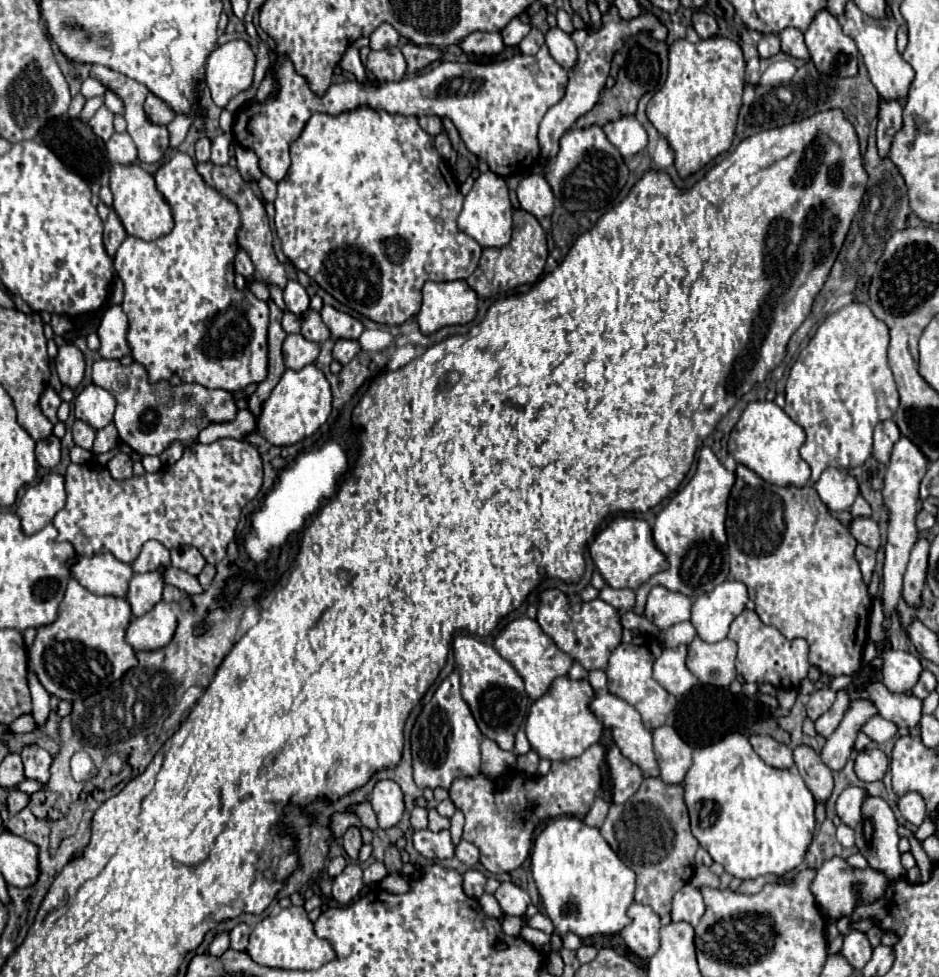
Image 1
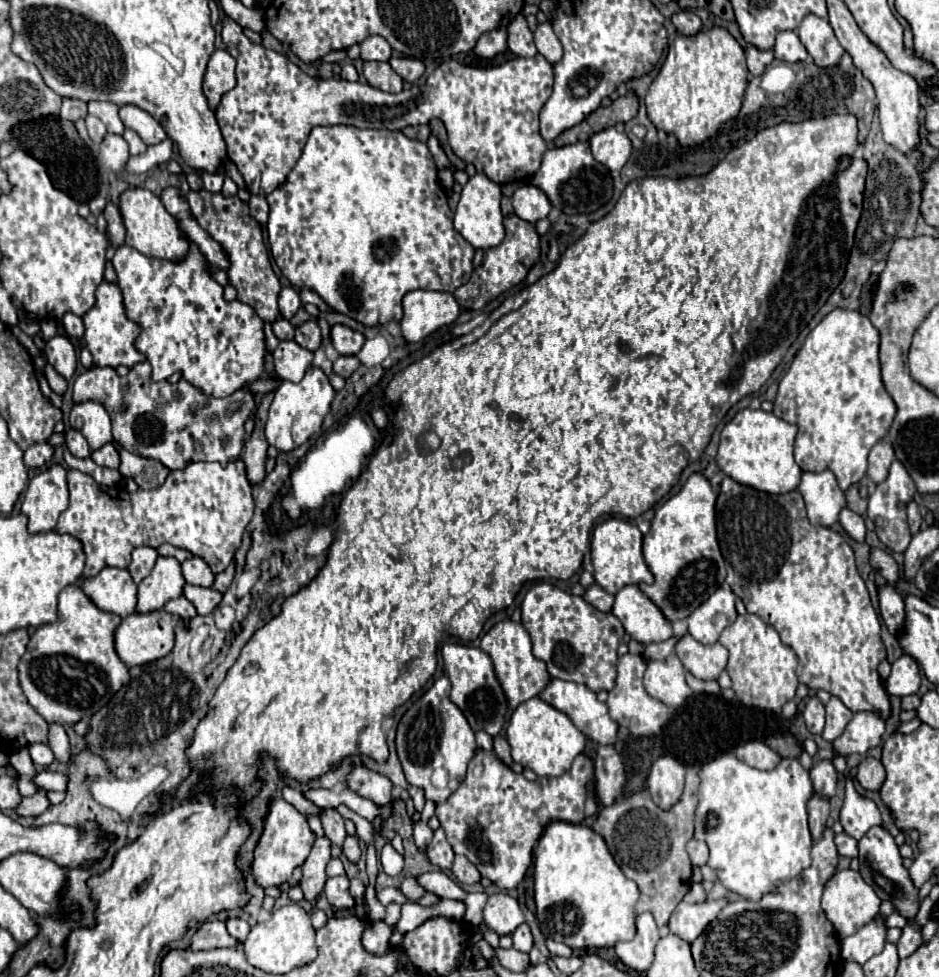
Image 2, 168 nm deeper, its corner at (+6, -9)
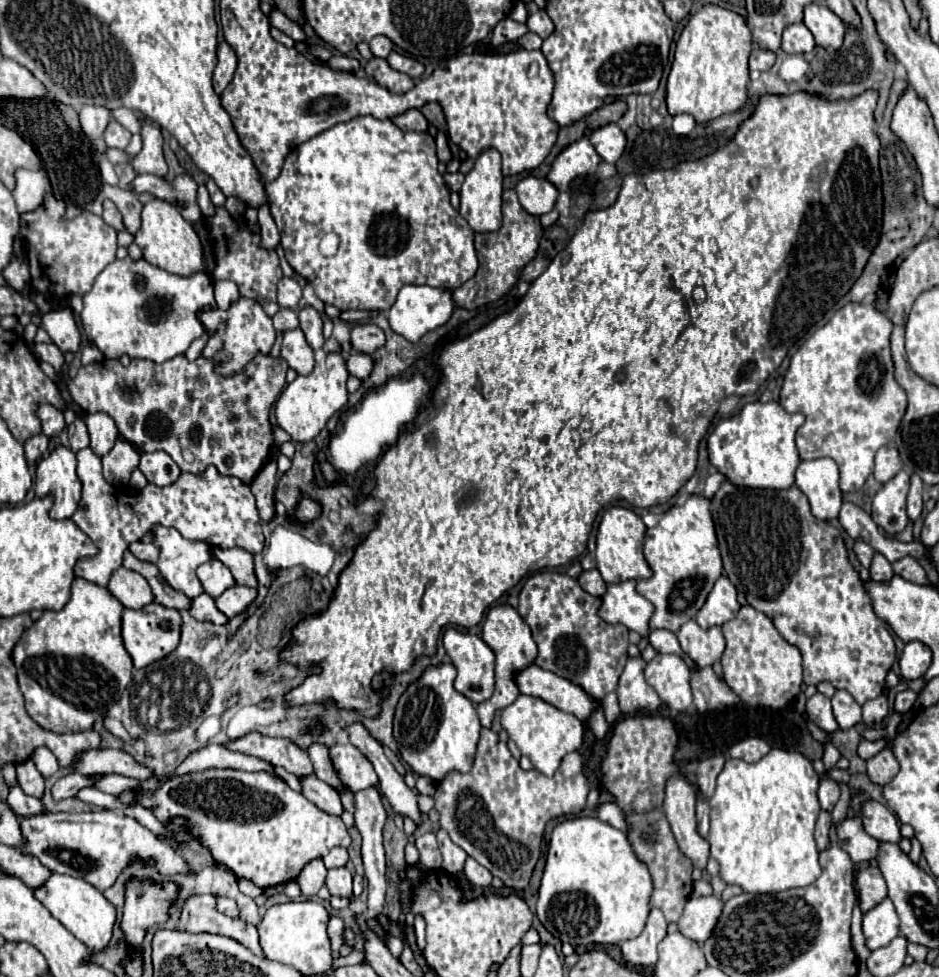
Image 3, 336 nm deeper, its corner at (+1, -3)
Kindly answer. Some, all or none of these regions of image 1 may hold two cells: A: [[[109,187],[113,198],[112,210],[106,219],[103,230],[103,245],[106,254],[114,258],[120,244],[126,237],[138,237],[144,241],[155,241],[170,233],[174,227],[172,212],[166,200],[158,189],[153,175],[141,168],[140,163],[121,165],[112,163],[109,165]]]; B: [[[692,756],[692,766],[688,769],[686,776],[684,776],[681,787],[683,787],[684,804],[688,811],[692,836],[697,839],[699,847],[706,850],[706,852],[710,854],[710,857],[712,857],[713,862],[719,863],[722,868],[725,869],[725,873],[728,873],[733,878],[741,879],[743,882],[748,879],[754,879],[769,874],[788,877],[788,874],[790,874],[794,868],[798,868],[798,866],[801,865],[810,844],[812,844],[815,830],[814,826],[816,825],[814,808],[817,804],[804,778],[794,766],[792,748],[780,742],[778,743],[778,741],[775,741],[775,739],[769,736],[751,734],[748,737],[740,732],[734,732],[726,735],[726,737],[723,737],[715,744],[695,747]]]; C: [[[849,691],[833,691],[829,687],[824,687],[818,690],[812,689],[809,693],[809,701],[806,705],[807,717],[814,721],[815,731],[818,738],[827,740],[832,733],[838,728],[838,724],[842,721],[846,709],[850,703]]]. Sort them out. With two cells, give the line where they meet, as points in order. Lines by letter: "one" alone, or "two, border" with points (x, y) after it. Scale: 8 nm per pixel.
A: two, border (113, 209), (123, 229), (129, 235)
B: two, border (749, 737), (749, 744), (767, 764), (783, 769), (793, 766)
C: two, border (837, 692), (831, 705), (814, 721)

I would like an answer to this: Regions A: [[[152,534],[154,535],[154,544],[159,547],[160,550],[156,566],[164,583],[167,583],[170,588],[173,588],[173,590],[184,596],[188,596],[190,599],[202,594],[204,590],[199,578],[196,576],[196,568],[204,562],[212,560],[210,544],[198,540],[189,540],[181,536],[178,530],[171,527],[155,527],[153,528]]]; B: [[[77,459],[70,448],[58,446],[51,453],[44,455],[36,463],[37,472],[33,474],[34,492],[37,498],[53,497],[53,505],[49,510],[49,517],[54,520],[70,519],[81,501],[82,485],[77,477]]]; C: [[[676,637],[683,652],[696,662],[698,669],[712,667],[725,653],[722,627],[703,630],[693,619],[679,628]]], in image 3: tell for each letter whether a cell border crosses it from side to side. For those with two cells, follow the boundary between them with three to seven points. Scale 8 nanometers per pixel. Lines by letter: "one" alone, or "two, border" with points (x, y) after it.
A: one
B: one
C: one

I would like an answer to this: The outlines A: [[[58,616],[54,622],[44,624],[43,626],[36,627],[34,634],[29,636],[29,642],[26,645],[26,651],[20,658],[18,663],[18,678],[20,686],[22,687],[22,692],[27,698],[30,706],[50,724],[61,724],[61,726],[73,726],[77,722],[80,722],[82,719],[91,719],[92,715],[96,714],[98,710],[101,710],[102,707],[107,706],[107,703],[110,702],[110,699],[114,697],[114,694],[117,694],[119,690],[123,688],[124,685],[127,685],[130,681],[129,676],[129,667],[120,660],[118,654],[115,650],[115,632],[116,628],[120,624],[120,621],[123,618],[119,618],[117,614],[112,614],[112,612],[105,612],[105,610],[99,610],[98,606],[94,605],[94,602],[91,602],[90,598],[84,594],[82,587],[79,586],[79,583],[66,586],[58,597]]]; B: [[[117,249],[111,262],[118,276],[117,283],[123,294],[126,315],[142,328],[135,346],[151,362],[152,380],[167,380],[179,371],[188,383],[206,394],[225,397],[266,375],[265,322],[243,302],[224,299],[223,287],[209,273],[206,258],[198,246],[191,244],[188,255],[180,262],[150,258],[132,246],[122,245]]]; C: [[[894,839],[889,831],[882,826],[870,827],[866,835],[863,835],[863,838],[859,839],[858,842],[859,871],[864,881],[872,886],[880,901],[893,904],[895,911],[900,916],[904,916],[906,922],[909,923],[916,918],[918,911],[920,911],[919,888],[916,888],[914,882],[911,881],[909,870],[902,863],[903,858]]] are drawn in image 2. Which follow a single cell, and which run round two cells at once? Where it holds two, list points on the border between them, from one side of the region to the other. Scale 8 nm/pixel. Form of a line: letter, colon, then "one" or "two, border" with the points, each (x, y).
A: one
B: one
C: one

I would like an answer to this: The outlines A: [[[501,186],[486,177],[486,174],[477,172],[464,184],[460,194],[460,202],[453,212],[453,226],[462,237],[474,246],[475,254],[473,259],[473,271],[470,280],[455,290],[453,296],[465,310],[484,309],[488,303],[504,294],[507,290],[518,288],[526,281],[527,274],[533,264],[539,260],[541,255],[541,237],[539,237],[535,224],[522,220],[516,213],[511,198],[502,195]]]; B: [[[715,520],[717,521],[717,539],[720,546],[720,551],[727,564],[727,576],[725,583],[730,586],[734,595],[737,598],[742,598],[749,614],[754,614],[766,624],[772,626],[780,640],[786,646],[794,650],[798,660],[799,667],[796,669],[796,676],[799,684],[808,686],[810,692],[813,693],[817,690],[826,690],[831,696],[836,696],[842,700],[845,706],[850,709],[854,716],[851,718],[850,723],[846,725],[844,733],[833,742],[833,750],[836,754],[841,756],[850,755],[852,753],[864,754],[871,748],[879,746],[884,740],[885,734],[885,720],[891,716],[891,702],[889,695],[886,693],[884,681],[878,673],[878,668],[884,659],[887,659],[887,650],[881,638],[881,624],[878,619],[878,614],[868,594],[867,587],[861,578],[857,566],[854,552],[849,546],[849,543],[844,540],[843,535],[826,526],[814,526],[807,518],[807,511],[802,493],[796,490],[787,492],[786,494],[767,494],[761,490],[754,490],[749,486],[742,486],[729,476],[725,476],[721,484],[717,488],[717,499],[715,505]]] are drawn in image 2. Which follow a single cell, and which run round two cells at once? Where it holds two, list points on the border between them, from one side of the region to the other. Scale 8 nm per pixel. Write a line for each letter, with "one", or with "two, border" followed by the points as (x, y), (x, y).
A: two, border (503, 196), (500, 199), (500, 210), (504, 228), (503, 238), (491, 247), (475, 249)
B: two, border (854, 713), (863, 710), (877, 711), (885, 719)

